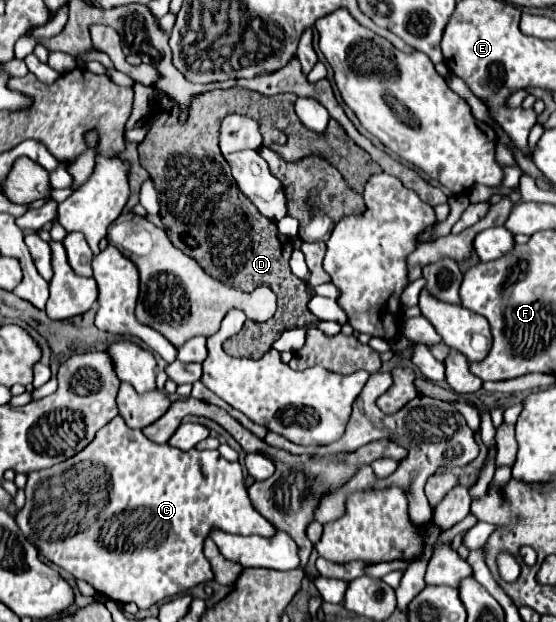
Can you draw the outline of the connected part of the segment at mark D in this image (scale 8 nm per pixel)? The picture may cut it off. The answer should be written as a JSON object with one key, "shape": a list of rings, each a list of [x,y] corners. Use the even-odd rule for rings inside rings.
{"shape":[[[240,86],[228,90],[210,90],[192,98],[188,108],[188,120],[180,122],[178,112],[170,110],[178,108],[178,104],[170,102],[170,98],[164,96],[162,104],[154,104],[148,120],[146,138],[138,144],[140,164],[150,174],[158,190],[160,218],[174,246],[198,260],[198,264],[210,276],[226,282],[232,288],[252,292],[258,286],[268,286],[278,296],[278,310],[268,322],[254,322],[254,326],[244,326],[240,332],[240,342],[232,342],[232,338],[224,342],[224,350],[236,358],[262,358],[284,330],[316,322],[316,316],[306,306],[312,298],[308,286],[290,272],[288,260],[294,250],[290,240],[280,242],[276,224],[256,212],[256,206],[244,194],[236,192],[238,196],[232,198],[232,188],[236,188],[234,178],[218,148],[218,130],[224,116],[232,114],[234,108],[236,114],[252,114],[252,118],[260,122],[260,132],[264,136],[262,146],[276,150],[276,154],[280,154],[288,162],[296,162],[310,154],[326,158],[332,166],[340,170],[348,186],[356,192],[364,190],[368,176],[382,172],[382,168],[368,156],[368,152],[364,152],[348,138],[348,134],[340,124],[336,124],[336,120],[330,120],[330,126],[324,134],[304,128],[304,124],[300,124],[294,112],[294,100],[296,94],[262,96]],[[276,132],[282,132],[286,140],[274,142]],[[236,218],[242,220],[238,224],[232,224]],[[182,236],[196,238],[198,248],[190,248],[182,240]]]}

